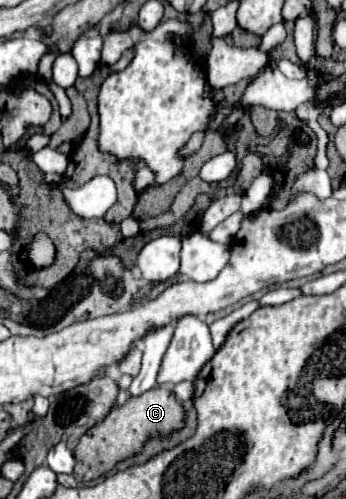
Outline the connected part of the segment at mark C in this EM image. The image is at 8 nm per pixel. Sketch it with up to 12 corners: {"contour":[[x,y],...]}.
{"contour":[[153,388],[113,408],[75,446],[75,478],[99,478],[185,426]]}

